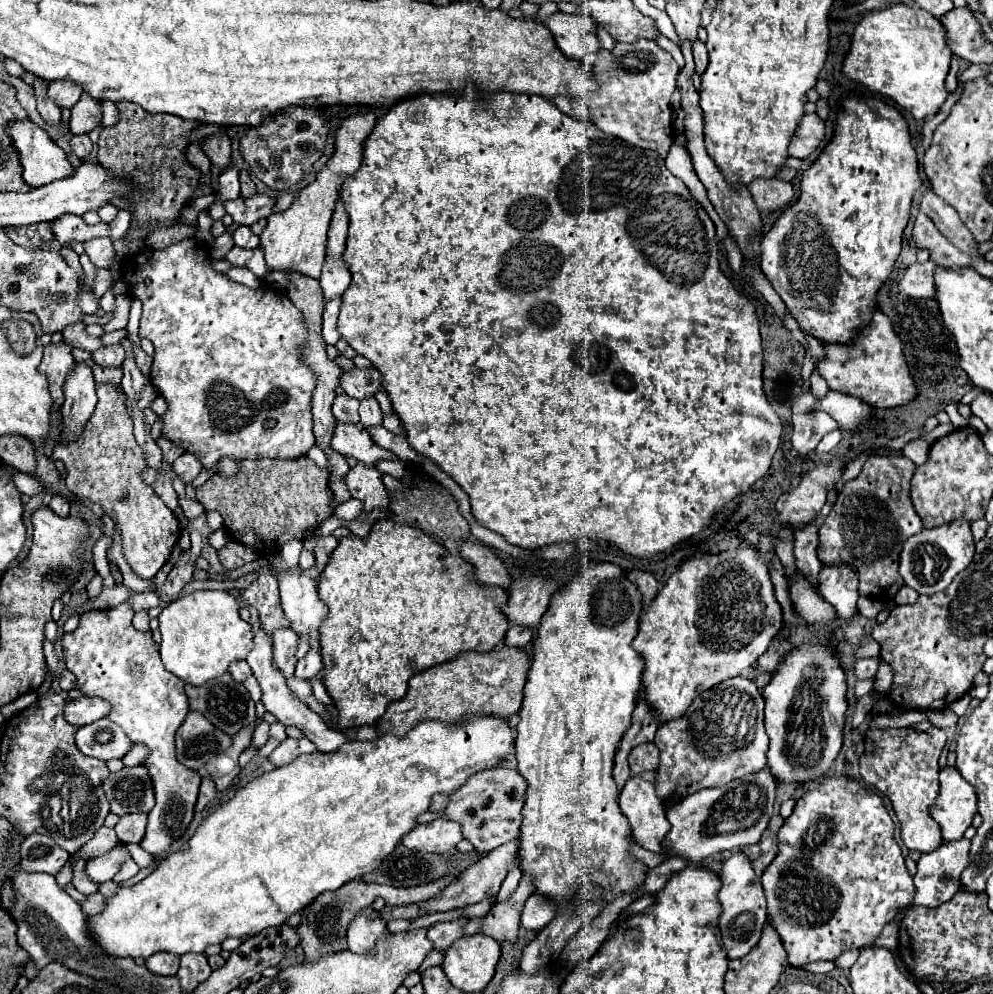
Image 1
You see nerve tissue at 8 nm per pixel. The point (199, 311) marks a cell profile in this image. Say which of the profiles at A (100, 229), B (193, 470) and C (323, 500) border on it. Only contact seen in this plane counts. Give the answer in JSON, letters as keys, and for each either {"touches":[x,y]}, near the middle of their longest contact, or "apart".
{"A":"apart","B":{"touches":[196,456]},"C":{"touches":[272,458]}}

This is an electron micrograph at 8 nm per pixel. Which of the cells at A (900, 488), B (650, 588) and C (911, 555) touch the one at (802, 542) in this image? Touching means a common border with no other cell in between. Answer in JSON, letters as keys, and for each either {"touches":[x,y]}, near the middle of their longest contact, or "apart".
{"A":{"touches":[818,537]},"B":"apart","C":"apart"}

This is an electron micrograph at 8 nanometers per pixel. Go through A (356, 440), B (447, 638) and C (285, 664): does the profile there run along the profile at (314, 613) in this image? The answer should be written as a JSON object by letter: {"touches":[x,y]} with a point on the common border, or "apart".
{"A":"apart","B":{"touches":[327,610]},"C":{"touches":[293,630]}}

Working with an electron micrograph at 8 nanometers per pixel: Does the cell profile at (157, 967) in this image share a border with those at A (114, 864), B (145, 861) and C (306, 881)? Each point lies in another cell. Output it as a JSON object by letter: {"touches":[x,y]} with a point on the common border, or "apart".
{"A":"apart","B":"apart","C":{"touches":[163,951]}}

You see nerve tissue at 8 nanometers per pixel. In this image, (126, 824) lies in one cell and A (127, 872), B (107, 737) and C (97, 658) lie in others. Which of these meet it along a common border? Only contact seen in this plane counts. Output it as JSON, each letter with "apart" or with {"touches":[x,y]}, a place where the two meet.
{"A":"apart","B":"apart","C":{"touches":[145,828]}}

